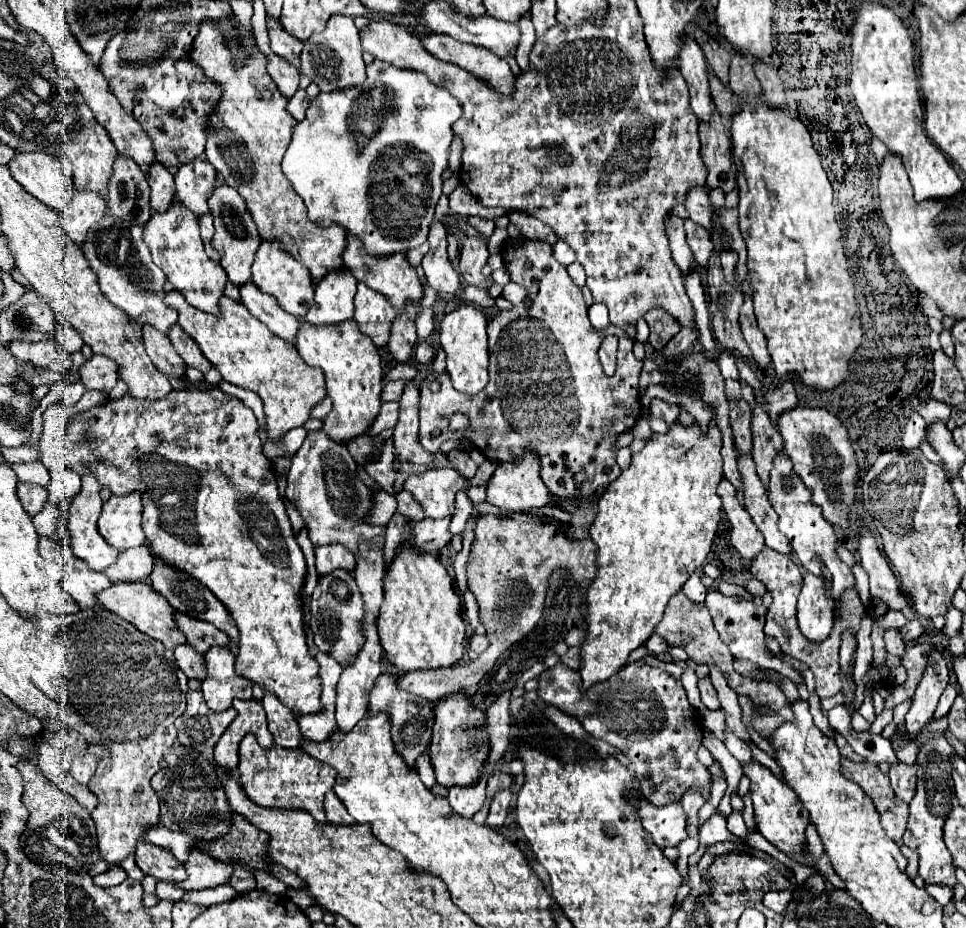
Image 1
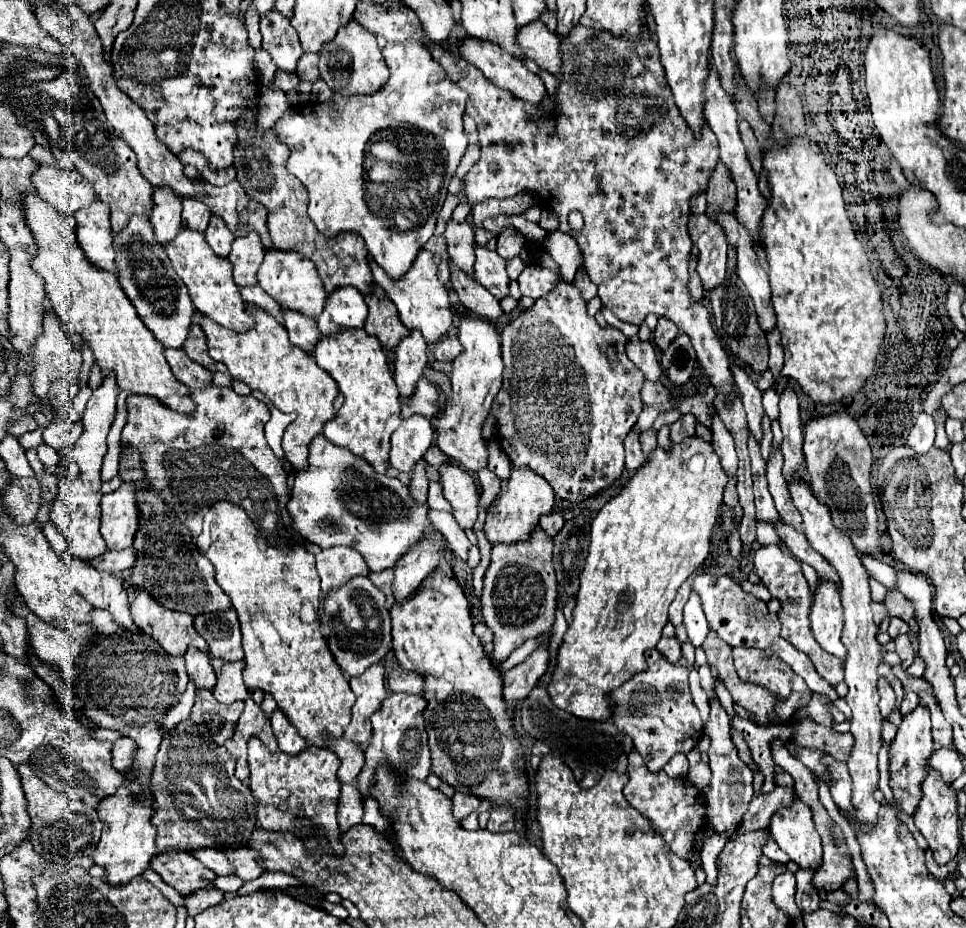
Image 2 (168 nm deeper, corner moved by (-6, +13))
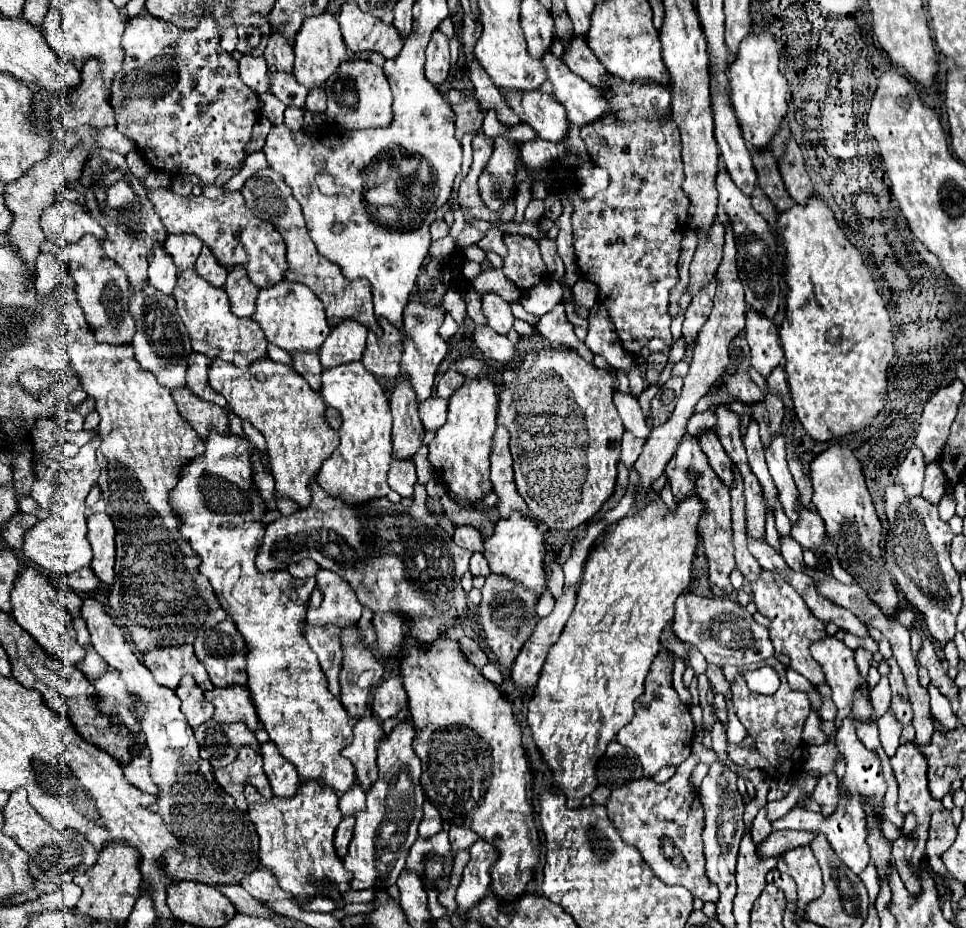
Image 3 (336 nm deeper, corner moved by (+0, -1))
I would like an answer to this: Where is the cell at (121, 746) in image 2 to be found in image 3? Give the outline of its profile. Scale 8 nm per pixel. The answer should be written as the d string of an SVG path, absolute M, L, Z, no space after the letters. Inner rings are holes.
M135 757L133 763L123 767L123 773L125 773L127 781L135 783L135 787L139 787L141 791L159 795L159 787L151 781L151 775L149 775L149 763L151 761L147 757Z

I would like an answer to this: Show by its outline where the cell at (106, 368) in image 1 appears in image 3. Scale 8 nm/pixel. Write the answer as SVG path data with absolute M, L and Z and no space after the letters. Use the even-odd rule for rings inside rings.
M99 439L87 443L81 447L79 455L75 455L69 461L69 469L59 471L59 481L55 483L55 501L51 505L51 515L39 523L35 523L31 529L23 535L23 557L43 571L69 575L85 565L91 563L93 553L91 545L87 541L87 523L85 523L85 497L89 495L91 487L95 485L99 477L99 463L95 459L95 451L99 447Z

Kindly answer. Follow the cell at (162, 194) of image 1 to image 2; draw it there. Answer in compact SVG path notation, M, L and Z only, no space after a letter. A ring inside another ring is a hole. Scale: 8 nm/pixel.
M153 189L153 213L149 215L155 227L155 241L167 245L181 227L181 197L171 189Z

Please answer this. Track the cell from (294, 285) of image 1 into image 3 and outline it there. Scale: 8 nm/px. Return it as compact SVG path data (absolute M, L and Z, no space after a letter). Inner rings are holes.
M281 281L279 285L259 291L253 319L261 325L271 345L285 349L291 355L301 351L319 351L323 339L331 331L325 319L323 303L319 303L319 299L309 291L309 287L303 287L301 283L289 283L289 281Z

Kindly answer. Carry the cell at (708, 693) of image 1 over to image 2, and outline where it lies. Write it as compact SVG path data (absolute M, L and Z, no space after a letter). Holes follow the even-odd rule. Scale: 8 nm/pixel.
M711 697L711 715L707 721L707 733L711 737L709 747L709 767L713 771L711 777L711 791L707 795L707 819L713 825L715 831L725 831L731 835L739 825L741 817L747 811L749 801L753 799L753 773L751 769L741 761L737 747L731 741L731 729L729 729L729 715L725 707L721 707L717 697Z

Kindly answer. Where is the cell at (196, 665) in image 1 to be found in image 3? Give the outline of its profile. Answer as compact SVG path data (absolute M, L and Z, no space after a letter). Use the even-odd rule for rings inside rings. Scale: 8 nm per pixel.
M183 677L175 695L181 699L181 711L193 729L211 719L213 705L205 699L203 691L195 685L195 681L191 677Z

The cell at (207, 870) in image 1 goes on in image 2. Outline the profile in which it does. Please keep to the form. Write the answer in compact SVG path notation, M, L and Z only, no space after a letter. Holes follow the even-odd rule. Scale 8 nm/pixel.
M243 847L243 849L223 849L223 853L229 857L229 863L235 869L235 875L243 881L253 881L263 873L263 867L257 865L257 853Z

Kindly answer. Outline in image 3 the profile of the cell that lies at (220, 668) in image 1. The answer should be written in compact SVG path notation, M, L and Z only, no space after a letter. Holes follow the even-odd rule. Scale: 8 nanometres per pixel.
M225 687L207 691L205 697L215 705L213 721L217 723L245 723L253 733L261 729L259 715L255 715L255 707L251 707L251 695L247 695L245 687Z

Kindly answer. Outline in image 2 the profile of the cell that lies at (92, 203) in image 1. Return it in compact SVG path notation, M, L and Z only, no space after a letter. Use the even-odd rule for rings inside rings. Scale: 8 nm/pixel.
M93 201L87 209L77 211L77 239L87 259L101 267L115 271L115 251L111 243L111 223L109 205L103 201Z

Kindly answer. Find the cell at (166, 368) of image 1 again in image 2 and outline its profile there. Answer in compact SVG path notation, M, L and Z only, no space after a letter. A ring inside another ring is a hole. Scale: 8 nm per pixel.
M165 349L163 351L169 367L173 369L173 375L187 387L195 387L195 389L203 389L211 385L211 375L209 369L205 369L203 365L197 365L193 359L187 357L187 353L183 349Z

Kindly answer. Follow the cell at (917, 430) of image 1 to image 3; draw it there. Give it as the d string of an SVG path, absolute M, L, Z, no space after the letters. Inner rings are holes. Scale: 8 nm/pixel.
M913 447L909 451L909 455L905 457L905 461L901 463L899 473L897 473L897 483L903 485L907 499L913 499L913 497L921 495L923 471L925 471L923 455L921 455L921 451L917 447Z

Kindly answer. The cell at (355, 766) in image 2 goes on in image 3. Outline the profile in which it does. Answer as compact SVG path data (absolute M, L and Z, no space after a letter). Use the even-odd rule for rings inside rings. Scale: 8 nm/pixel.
M353 785L347 793L343 793L339 797L339 809L345 817L349 815L357 815L361 809L365 807L365 793L359 785Z

